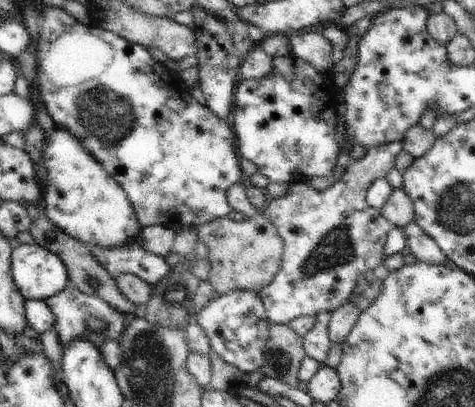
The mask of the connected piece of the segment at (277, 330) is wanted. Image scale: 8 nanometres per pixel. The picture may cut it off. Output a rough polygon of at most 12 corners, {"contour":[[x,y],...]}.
{"contour":[[271,323],[264,376],[296,387],[307,356],[290,325]]}

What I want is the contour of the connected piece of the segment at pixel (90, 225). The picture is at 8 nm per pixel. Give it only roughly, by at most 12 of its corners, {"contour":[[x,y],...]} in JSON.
{"contour":[[54,126],[43,157],[48,220],[90,248],[143,226],[124,189]]}

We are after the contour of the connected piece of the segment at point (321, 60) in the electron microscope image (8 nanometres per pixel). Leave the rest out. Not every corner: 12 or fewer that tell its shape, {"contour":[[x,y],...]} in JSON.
{"contour":[[297,33],[291,54],[330,71],[335,45],[328,35]]}

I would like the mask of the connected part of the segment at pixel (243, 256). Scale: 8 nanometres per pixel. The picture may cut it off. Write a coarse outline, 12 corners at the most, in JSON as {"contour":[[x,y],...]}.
{"contour":[[260,212],[198,227],[219,295],[259,292],[283,240]]}

